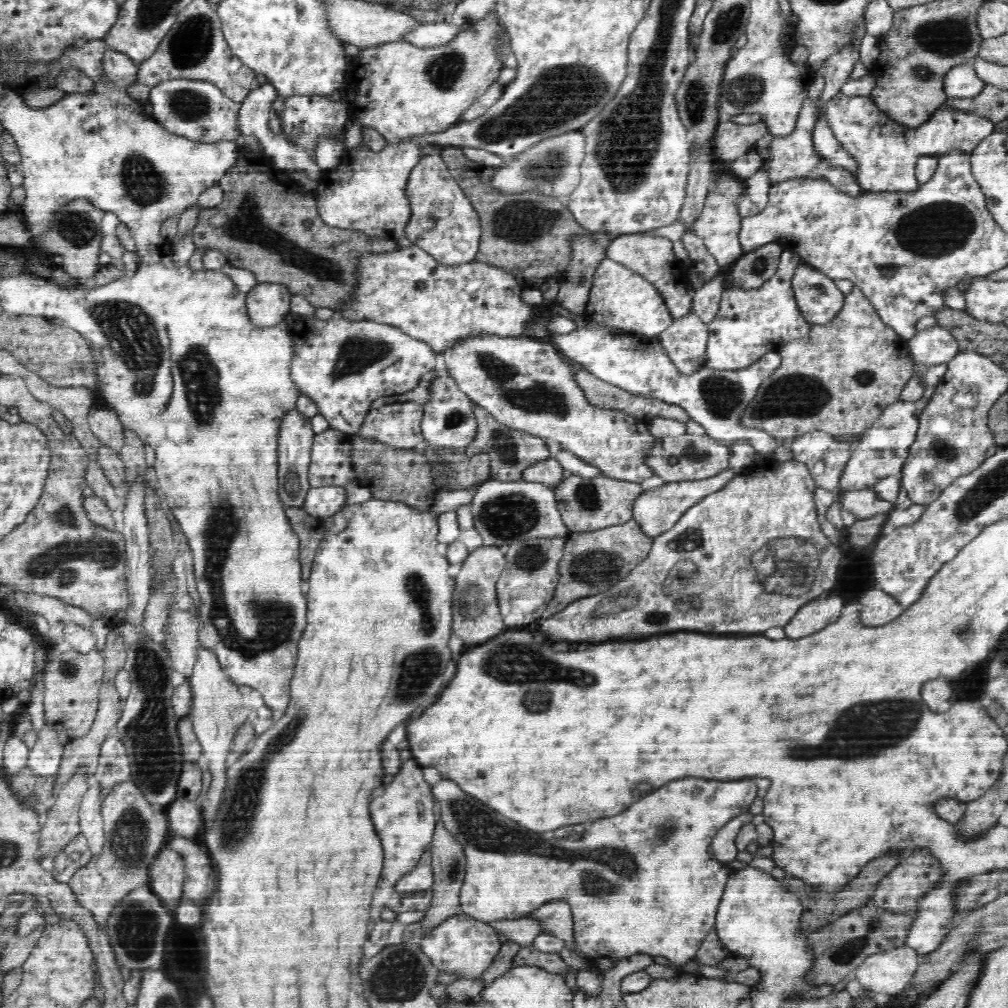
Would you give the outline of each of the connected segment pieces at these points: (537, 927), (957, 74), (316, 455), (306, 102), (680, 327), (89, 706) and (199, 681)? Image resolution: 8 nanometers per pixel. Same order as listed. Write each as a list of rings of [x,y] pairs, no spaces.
[[[528,916],[516,920],[494,920],[488,923],[498,934],[504,935],[509,941],[514,941],[522,947],[532,945],[535,938],[543,933],[543,925],[540,921]]]
[[[958,64],[944,76],[944,90],[950,98],[972,98],[984,90],[985,82],[978,78],[970,65]]]
[[[326,429],[315,434],[311,448],[311,463],[308,470],[312,488],[346,486],[356,479],[350,462],[351,440],[355,435]]]
[[[296,95],[286,98],[284,104],[281,118],[284,136],[288,137],[292,145],[300,146],[303,152],[308,152],[312,157],[320,137],[339,137],[344,134],[345,125],[350,120],[350,107],[341,101],[332,100],[329,95]]]
[[[694,310],[687,312],[680,318],[673,319],[672,324],[658,334],[660,346],[668,353],[680,373],[686,375],[697,373],[698,370],[705,367],[708,338],[708,325],[700,320]]]
[[[70,649],[46,665],[43,672],[45,724],[53,727],[62,744],[67,745],[83,737],[91,729],[98,708],[104,668],[104,658],[96,649],[90,650],[88,654]]]
[[[200,645],[197,658],[193,673],[188,678],[193,696],[193,705],[188,716],[192,719],[194,732],[200,741],[204,755],[208,759],[209,770],[212,772],[212,786],[208,790],[210,808],[206,810],[206,816],[212,820],[216,810],[218,810],[218,804],[222,802],[222,792],[226,788],[228,749],[233,746],[236,733],[240,725],[248,718],[248,712],[242,710],[244,704],[242,704],[238,685],[232,682],[222,670],[216,654]]]

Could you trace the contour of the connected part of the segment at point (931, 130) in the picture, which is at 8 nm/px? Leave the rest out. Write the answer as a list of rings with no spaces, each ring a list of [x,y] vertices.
[[[842,91],[826,102],[824,114],[838,142],[856,160],[857,181],[869,193],[916,193],[922,183],[915,177],[915,164],[922,155],[939,156],[954,150],[972,153],[995,129],[995,123],[983,115],[952,108],[938,108],[928,122],[912,128],[884,114],[871,96],[848,96]]]

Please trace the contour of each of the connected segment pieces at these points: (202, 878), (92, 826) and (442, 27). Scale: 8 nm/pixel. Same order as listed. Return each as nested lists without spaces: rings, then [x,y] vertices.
[[[172,838],[168,846],[180,856],[185,863],[185,882],[183,897],[190,900],[204,900],[216,890],[216,878],[214,878],[214,868],[210,862],[210,856],[192,840],[188,838]]]
[[[92,780],[80,805],[79,827],[88,839],[88,850],[91,850],[92,856],[99,855],[105,843],[105,828],[100,812],[101,800],[104,798],[100,783]]]
[[[445,21],[419,23],[406,34],[404,41],[416,47],[442,47],[449,44],[461,28]]]

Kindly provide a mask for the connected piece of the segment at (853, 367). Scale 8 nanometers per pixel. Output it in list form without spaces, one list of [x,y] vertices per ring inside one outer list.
[[[856,286],[828,323],[810,324],[805,337],[787,342],[779,350],[780,366],[760,386],[755,400],[744,410],[742,425],[762,427],[781,441],[820,430],[838,440],[856,443],[890,404],[897,402],[913,374],[908,341],[882,321],[875,306]]]

